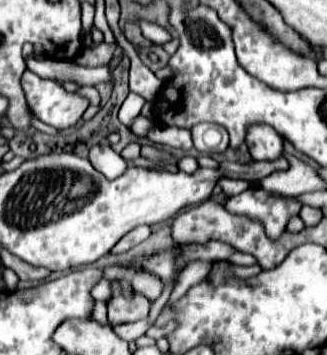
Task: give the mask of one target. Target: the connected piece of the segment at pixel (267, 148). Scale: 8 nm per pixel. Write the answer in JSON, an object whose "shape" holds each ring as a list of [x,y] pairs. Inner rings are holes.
{"shape":[[[269,125],[249,127],[247,145],[255,161],[277,161],[283,157],[283,137]]]}

